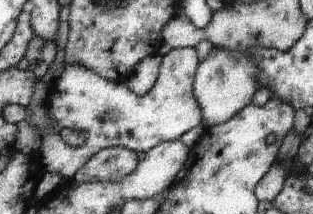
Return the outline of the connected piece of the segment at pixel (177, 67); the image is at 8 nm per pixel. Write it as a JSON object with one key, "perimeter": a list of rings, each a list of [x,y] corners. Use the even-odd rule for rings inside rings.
{"perimeter":[[[196,48],[172,49],[172,51],[163,56],[154,87],[146,95],[142,95],[142,97],[130,91],[124,83],[105,80],[97,73],[94,73],[94,71],[86,69],[86,67],[65,63],[64,71],[62,71],[60,77],[56,78],[54,85],[49,89],[48,117],[52,121],[52,125],[42,131],[41,146],[37,152],[44,173],[58,173],[60,177],[72,181],[74,174],[86,165],[88,159],[98,153],[98,151],[102,151],[102,149],[120,146],[136,153],[138,151],[146,153],[159,143],[179,140],[184,133],[188,133],[190,129],[201,125],[202,112],[193,92],[195,75],[199,63]],[[64,127],[66,129],[78,129],[78,131],[82,131],[84,137],[86,137],[86,141],[79,147],[71,147],[65,144],[64,139],[62,139],[59,133],[59,130]]]}

